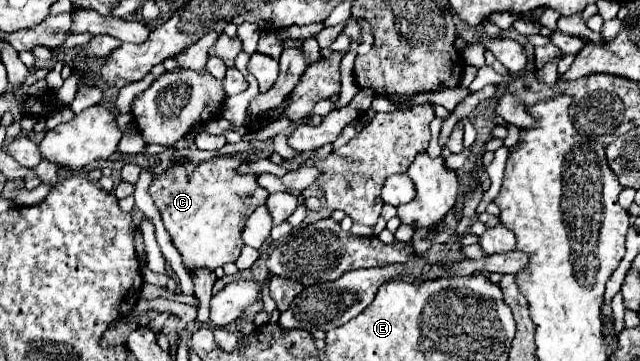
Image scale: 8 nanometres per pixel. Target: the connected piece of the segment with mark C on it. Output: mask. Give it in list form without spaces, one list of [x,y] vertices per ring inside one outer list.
[[[243,153],[231,157],[215,157],[197,165],[191,173],[179,165],[157,175],[149,187],[165,229],[173,237],[173,245],[183,257],[187,269],[215,269],[239,257],[243,247],[241,231],[247,217],[261,207],[269,191],[257,183],[257,173],[241,175],[237,169],[247,161]]]

